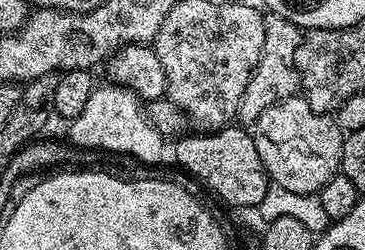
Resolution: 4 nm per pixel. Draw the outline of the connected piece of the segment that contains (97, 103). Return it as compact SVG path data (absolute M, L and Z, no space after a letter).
M107 84L95 85L88 105L80 116L69 119L69 141L81 150L104 150L107 155L129 154L147 164L158 164L162 158L163 134L156 132L148 120L144 102L127 86Z

